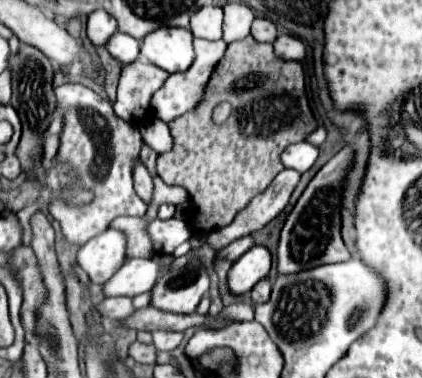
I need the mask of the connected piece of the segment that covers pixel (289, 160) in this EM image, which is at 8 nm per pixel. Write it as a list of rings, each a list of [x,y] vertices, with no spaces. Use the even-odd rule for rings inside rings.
[[[297,142],[283,150],[281,162],[285,168],[293,168],[297,172],[307,172],[319,156],[319,150],[309,142]]]

